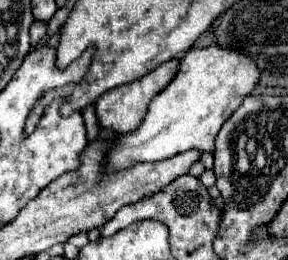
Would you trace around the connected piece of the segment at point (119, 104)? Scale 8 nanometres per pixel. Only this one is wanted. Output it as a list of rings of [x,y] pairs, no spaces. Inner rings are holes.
[[[169,60],[169,62],[161,64],[159,68],[155,68],[153,72],[149,72],[145,78],[141,78],[137,82],[131,82],[127,86],[119,86],[115,90],[105,92],[95,102],[95,112],[97,112],[99,126],[107,128],[111,132],[117,132],[117,134],[127,134],[127,132],[137,130],[137,126],[141,126],[141,120],[143,120],[143,116],[145,116],[145,112],[149,108],[149,102],[153,100],[155,94],[159,94],[175,78],[177,70],[179,70],[179,60]]]

